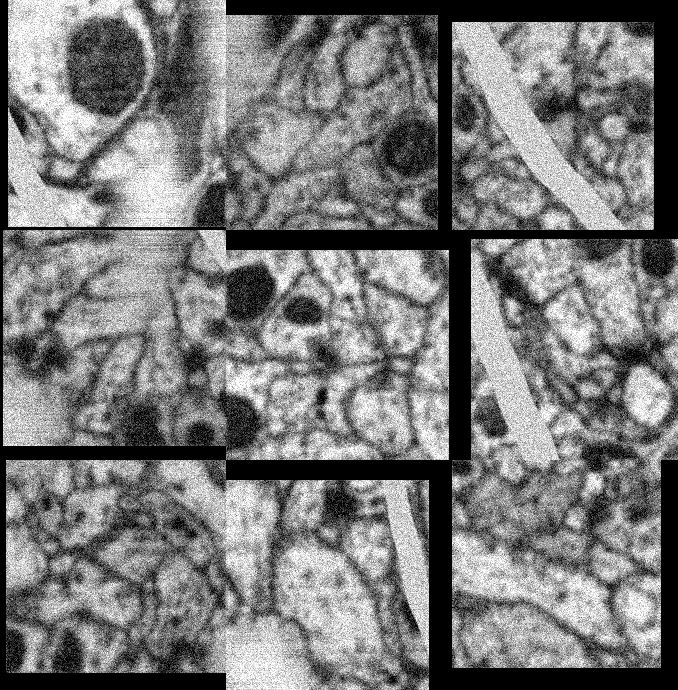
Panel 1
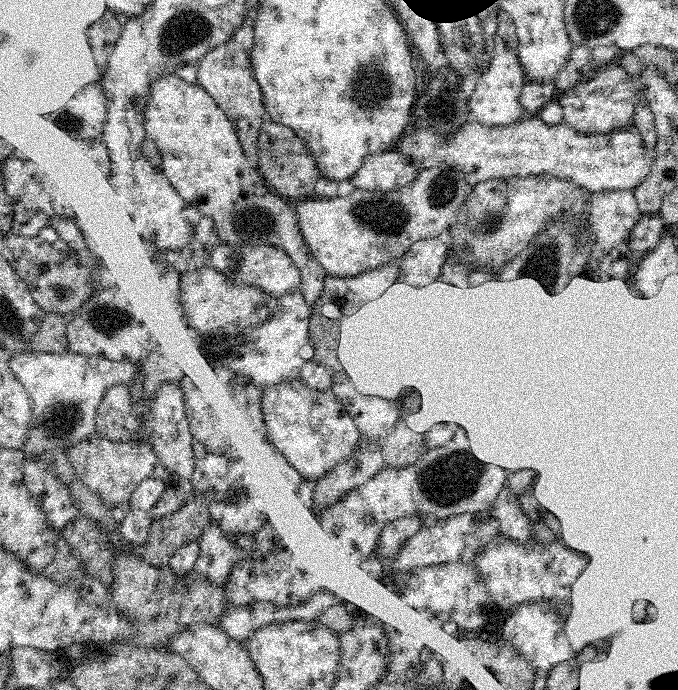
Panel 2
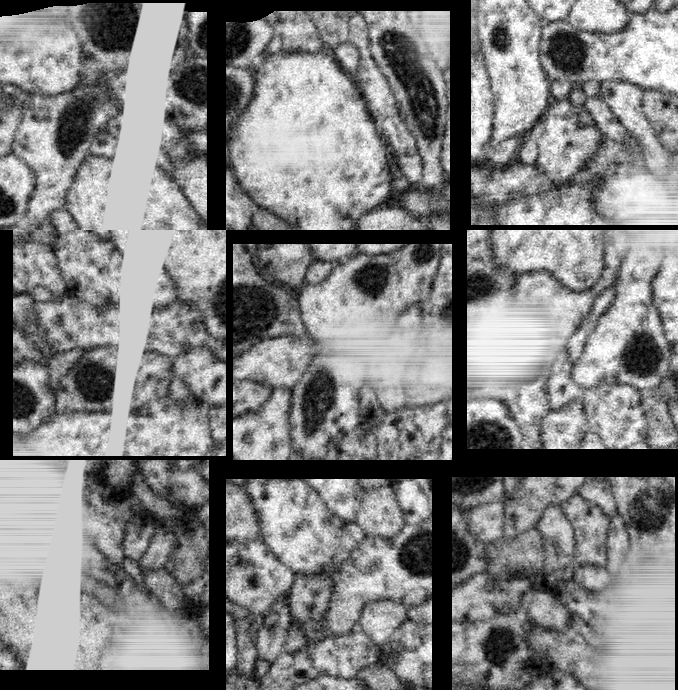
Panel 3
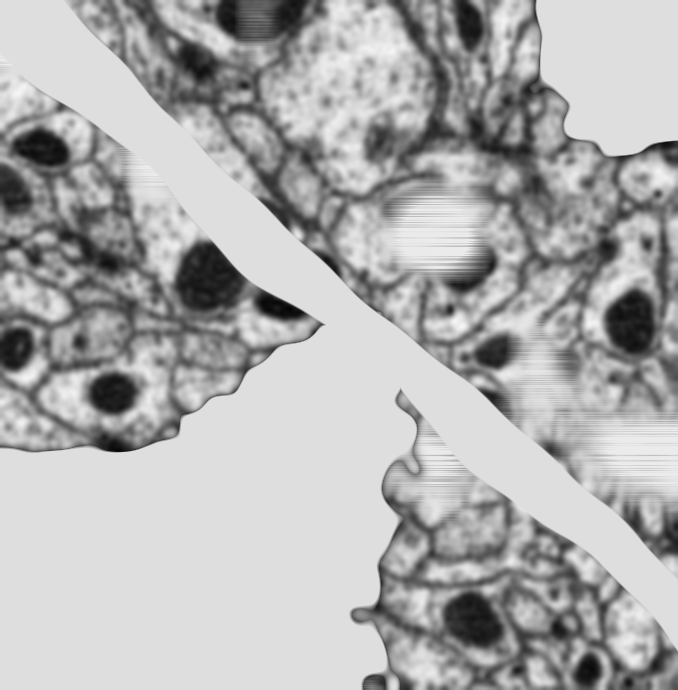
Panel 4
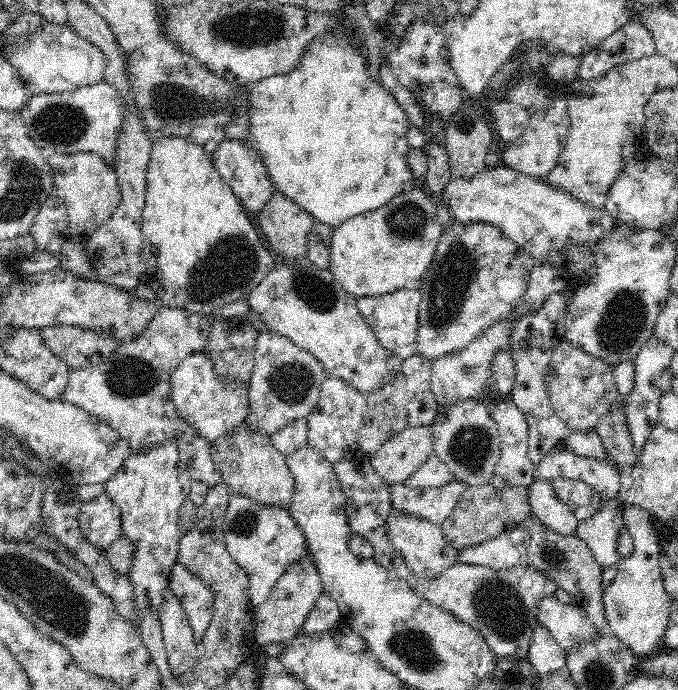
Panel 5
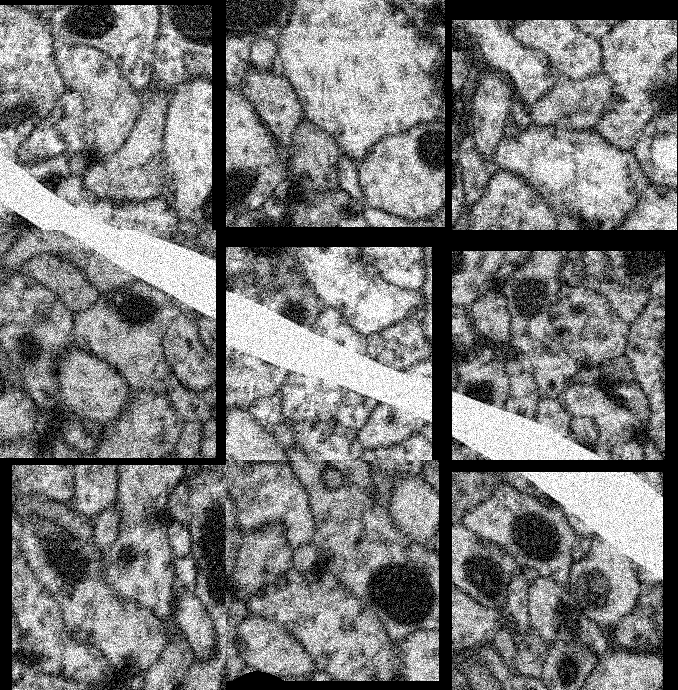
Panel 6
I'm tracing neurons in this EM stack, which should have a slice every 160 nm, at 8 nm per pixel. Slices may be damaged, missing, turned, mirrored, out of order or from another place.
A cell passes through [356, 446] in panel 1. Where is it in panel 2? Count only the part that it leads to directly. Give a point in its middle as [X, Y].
[114, 468]

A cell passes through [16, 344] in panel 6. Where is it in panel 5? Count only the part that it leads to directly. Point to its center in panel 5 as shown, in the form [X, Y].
[24, 353]

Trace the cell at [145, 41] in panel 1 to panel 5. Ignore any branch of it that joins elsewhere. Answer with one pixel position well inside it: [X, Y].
[334, 140]

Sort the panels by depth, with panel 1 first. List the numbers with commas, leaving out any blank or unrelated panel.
1, 2, 3, 4, 5, 6

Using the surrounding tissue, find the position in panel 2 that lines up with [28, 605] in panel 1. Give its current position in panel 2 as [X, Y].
[523, 162]

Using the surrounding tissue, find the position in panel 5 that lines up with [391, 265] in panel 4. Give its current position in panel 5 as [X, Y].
[384, 273]

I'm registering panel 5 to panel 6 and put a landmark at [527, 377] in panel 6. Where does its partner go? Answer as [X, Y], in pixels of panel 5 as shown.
[515, 439]

